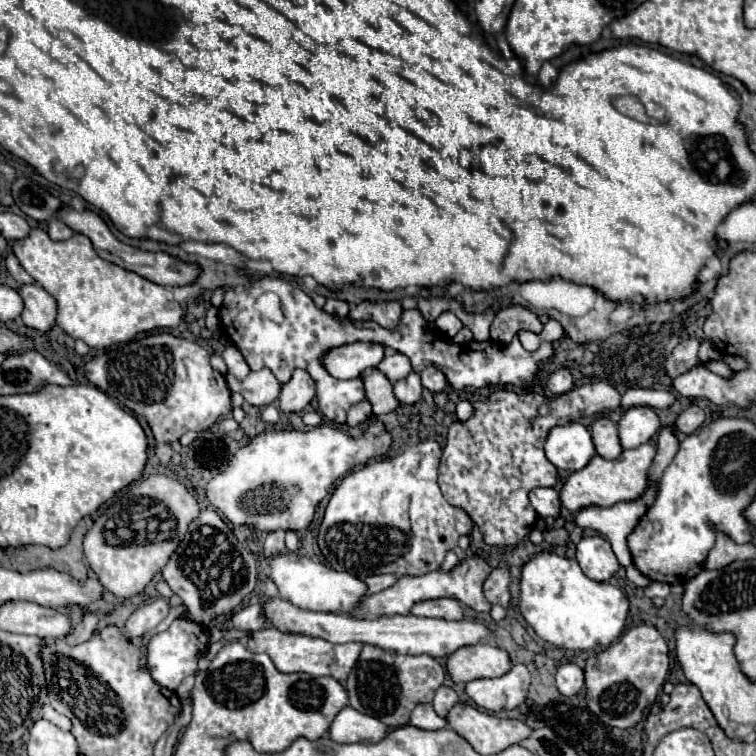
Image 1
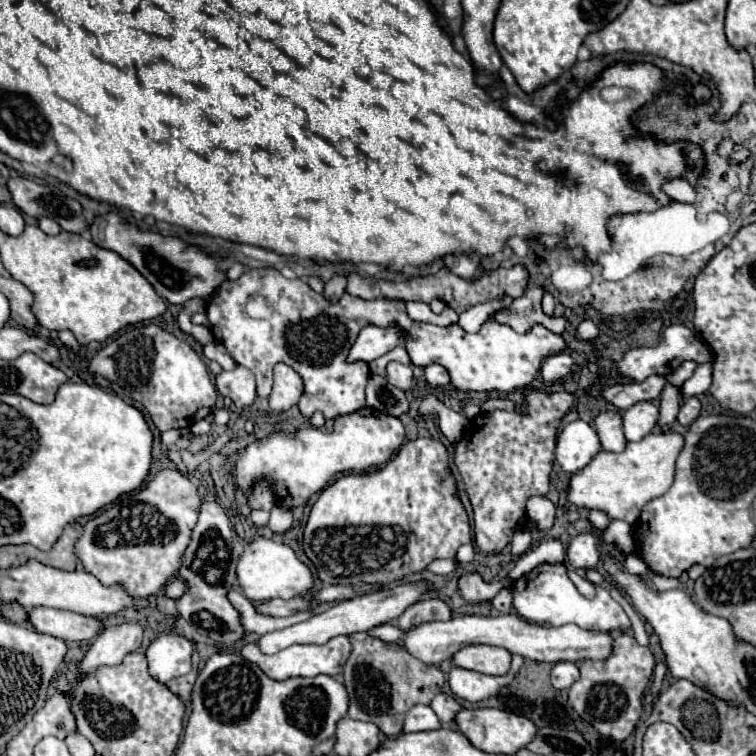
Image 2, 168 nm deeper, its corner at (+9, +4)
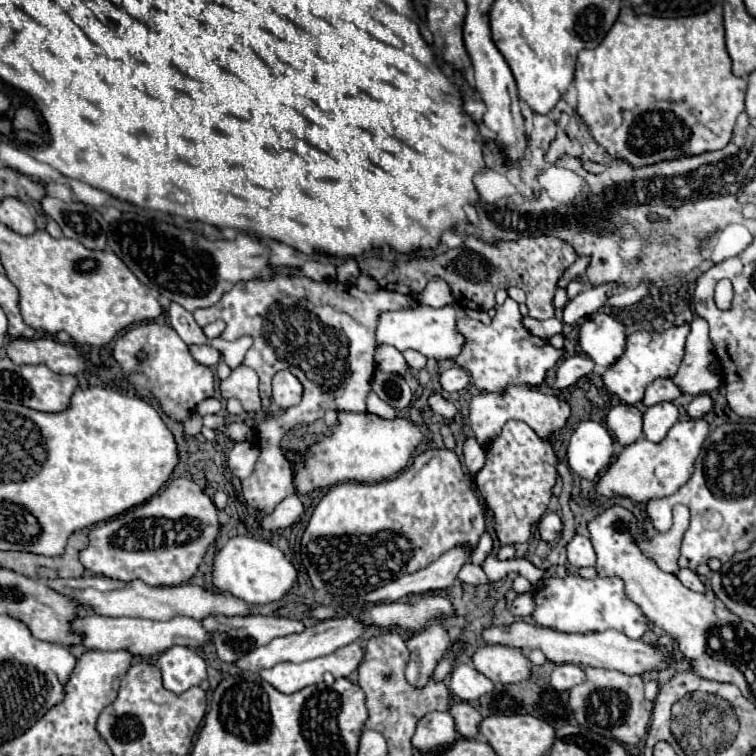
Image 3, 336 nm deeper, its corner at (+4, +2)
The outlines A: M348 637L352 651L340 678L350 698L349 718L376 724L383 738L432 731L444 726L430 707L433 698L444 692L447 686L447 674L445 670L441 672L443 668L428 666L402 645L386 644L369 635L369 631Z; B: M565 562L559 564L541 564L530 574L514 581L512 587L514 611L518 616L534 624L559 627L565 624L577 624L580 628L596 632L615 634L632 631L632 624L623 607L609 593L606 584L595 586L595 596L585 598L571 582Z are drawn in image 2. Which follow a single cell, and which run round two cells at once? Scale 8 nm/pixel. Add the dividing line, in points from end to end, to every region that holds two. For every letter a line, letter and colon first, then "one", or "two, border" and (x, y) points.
A: two, border (429, 705), (416, 703), (403, 718), (402, 732)
B: one

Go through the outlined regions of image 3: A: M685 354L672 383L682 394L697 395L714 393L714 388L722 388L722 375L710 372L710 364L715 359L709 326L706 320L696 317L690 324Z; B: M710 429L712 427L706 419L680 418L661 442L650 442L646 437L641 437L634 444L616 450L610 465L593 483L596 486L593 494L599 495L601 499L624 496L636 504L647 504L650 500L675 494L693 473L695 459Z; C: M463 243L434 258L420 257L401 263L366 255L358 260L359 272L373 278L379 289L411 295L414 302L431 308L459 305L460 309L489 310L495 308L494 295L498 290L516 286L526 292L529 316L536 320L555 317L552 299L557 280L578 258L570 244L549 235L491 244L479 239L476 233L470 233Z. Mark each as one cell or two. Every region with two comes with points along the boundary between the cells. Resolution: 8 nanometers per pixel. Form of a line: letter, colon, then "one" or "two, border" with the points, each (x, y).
A: one
B: one
C: two, border (412, 296), (415, 293), (420, 293), (432, 278), (439, 277), (449, 288), (455, 304)

